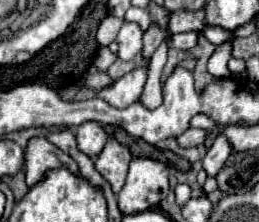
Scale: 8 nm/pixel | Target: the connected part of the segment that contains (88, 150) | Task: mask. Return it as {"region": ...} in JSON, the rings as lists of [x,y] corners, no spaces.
{"region":[[[85,122],[83,126],[79,126],[75,130],[75,138],[77,138],[79,150],[93,160],[101,154],[103,146],[107,142],[107,134],[105,134],[103,126],[97,122]]]}

